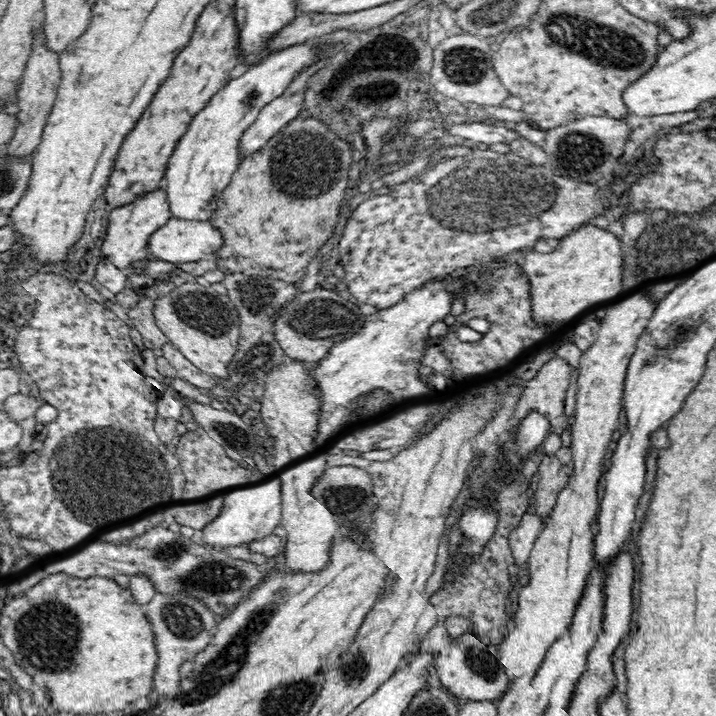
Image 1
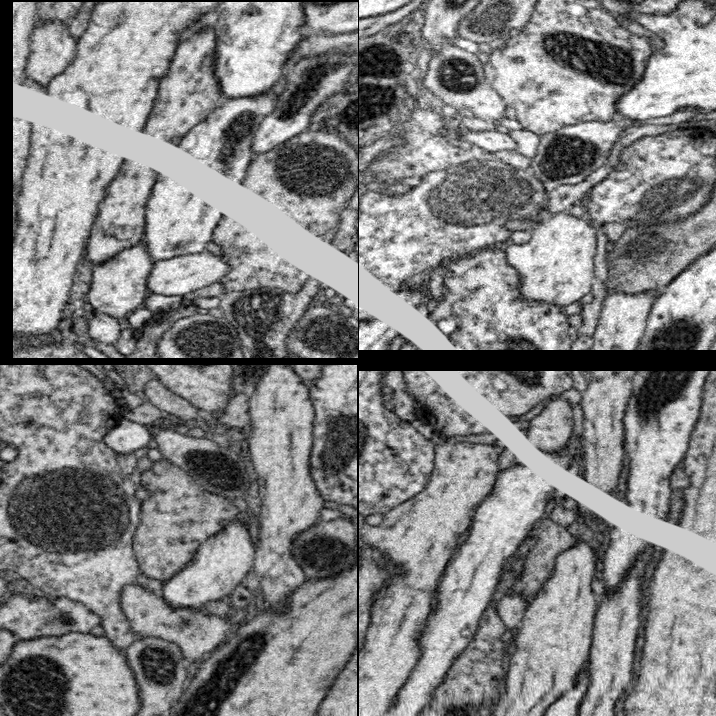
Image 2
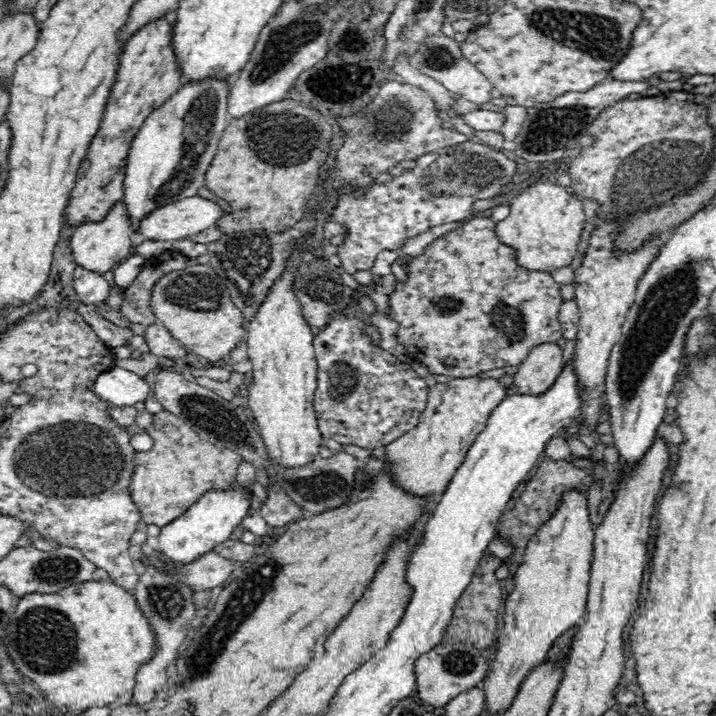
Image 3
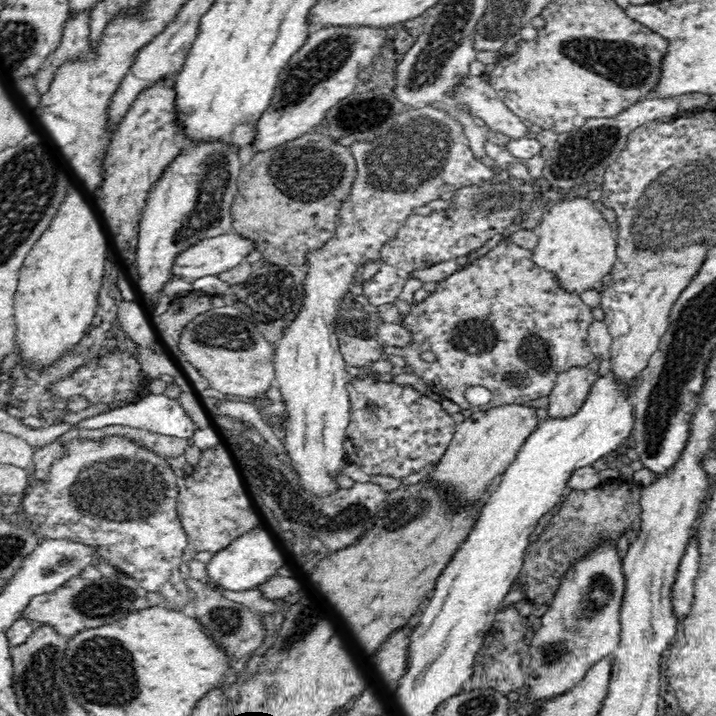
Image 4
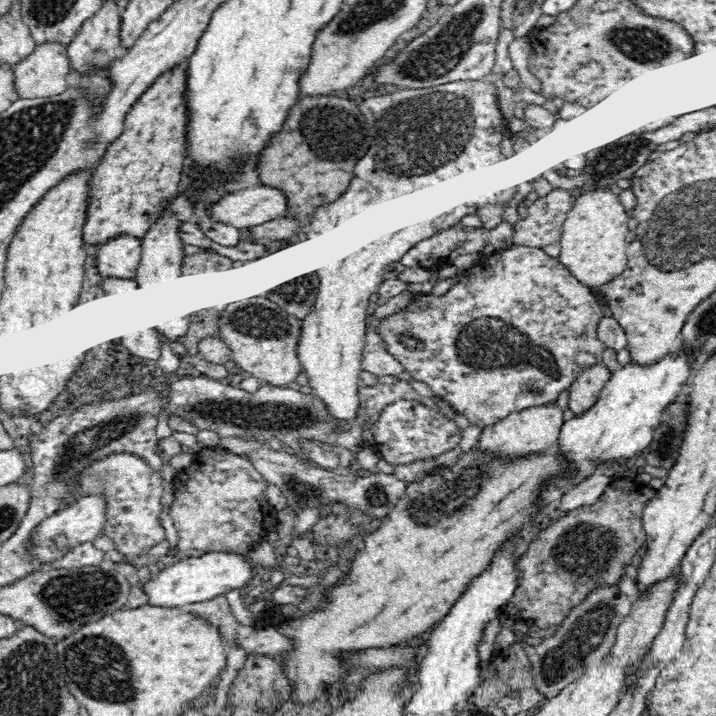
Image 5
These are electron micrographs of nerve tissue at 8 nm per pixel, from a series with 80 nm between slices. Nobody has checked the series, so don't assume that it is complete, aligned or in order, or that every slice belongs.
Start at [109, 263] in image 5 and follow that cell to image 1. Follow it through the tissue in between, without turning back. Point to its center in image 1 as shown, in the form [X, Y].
[129, 228]

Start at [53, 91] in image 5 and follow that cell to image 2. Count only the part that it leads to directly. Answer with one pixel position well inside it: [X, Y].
[52, 48]

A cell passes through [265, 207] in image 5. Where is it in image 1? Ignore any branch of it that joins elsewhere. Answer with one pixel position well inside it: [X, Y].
[180, 240]

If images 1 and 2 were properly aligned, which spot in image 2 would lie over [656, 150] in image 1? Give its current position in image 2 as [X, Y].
[633, 153]

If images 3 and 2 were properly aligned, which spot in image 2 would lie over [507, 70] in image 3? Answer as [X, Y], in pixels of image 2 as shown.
[528, 94]

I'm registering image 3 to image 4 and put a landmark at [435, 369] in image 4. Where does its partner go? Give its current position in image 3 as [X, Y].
[408, 336]

